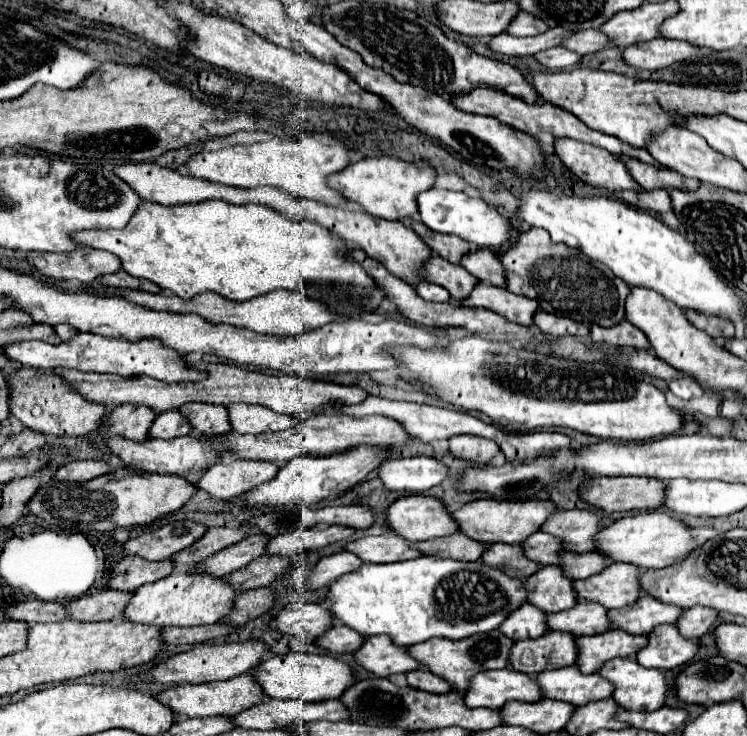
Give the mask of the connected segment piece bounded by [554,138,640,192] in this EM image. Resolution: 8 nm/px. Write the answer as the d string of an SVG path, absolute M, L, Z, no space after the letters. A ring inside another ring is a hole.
M556 138L554 140L556 154L560 160L584 182L604 188L608 192L616 190L640 190L640 186L630 178L626 166L604 148L570 140L570 138Z

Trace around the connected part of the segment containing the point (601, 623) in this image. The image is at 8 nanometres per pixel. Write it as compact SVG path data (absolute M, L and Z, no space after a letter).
M582 600L570 610L548 614L548 628L584 636L612 630L614 624L608 618L608 608L602 608L602 604L594 604L590 600Z

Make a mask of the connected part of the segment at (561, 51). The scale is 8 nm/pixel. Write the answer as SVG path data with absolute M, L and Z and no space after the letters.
M556 46L556 48L550 48L550 50L538 52L534 58L540 64L544 64L546 68L562 70L562 68L568 68L568 66L576 66L582 60L582 54L570 52L568 48L562 48L562 46Z

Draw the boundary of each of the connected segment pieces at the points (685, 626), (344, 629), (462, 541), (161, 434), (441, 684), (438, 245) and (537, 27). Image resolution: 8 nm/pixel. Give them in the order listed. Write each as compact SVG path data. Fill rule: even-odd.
M694 606L694 608L688 608L680 616L680 620L676 622L676 626L678 626L678 630L680 630L682 636L686 636L690 640L698 640L700 636L712 632L718 622L720 622L720 612L718 610Z
M336 624L324 636L320 636L316 640L316 644L326 648L328 652L344 654L344 652L356 652L360 648L360 644L364 644L364 640L366 638L360 632L354 632L354 628L350 628L346 624Z
M462 532L444 538L432 538L426 542L416 542L414 546L426 556L434 554L440 558L454 558L454 560L468 560L468 562L480 560L482 552L488 548L488 544L478 544L476 540L462 536Z
M168 410L168 412L162 412L156 416L150 432L148 432L148 438L178 438L178 436L186 436L190 434L190 424L186 424L188 420L176 412L176 410Z
M430 670L408 672L406 680L408 680L408 686L418 688L418 690L426 690L432 694L446 694L446 692L454 690L448 680L440 680L440 676L434 676Z
M412 222L412 230L428 244L432 254L442 256L444 260L448 260L452 264L458 264L460 258L470 250L468 242L464 242L462 238L430 232L430 228L426 228L422 222Z
M520 12L508 26L510 36L536 36L550 30L550 26L544 20L538 20L536 16L530 16L528 12Z

